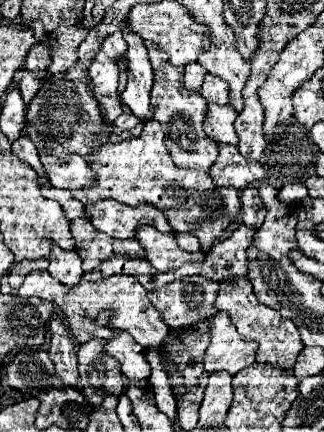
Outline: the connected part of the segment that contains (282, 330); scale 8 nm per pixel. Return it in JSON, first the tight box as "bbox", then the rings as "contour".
{"bbox":[214,277,304,369],"contour":[[[234,277],[234,279],[220,281],[220,291],[218,291],[218,297],[216,297],[214,305],[216,305],[218,311],[226,311],[230,315],[232,323],[236,325],[236,329],[240,331],[242,337],[254,339],[258,343],[258,353],[256,353],[258,363],[280,365],[282,369],[292,369],[294,367],[296,357],[304,349],[296,325],[292,321],[280,317],[280,313],[276,313],[274,309],[268,309],[266,305],[260,305],[254,291],[252,291],[252,285],[250,285],[248,277]]]}

